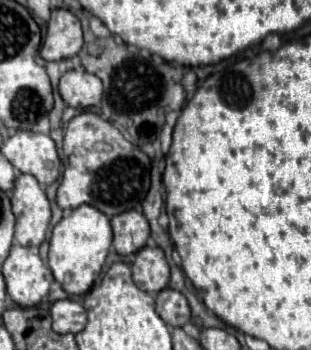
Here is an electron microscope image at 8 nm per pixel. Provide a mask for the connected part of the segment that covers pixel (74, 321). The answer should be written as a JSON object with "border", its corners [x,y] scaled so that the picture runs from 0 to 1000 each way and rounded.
{"border":[[[186,857],[161,880],[167,943],[186,954],[251,954],[277,931],[277,886],[244,857]]]}

